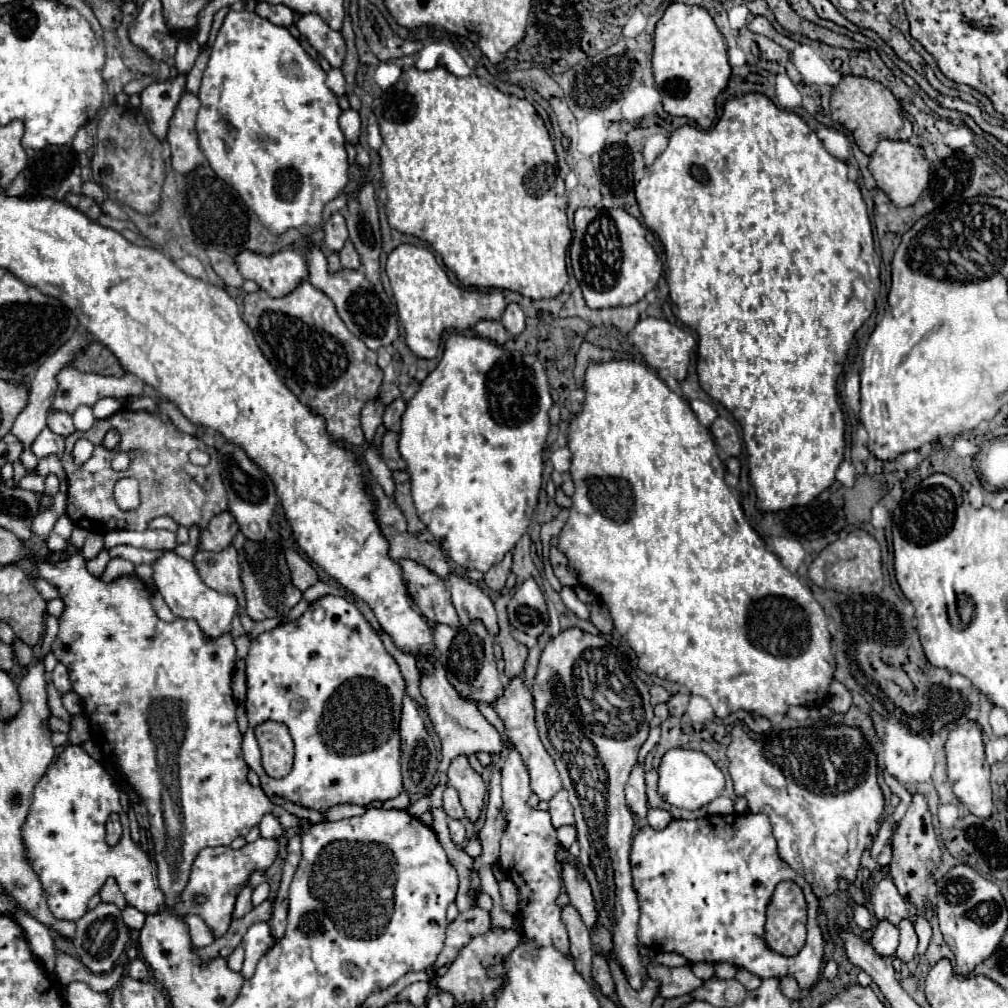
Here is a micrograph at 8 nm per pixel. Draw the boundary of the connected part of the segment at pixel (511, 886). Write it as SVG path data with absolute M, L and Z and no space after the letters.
M505 879L499 883L499 889L501 889L501 905L503 909L509 913L509 915L515 915L517 909L519 909L519 893L517 893L517 887L511 879Z

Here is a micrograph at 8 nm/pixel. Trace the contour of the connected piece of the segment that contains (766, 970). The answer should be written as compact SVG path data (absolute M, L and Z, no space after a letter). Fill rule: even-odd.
M731 813L731 815L711 815L711 817L703 817L703 819L695 819L695 821L681 821L681 819L673 819L665 829L661 831L655 831L651 829L649 825L641 827L639 833L635 835L633 839L633 849L631 849L631 867L633 867L633 879L635 879L635 887L637 887L637 899L639 899L639 905L641 905L641 919L639 919L639 943L655 953L677 953L677 955L683 955L691 965L693 963L701 963L701 961L709 961L709 963L731 963L735 967L741 967L741 969L747 969L749 973L761 977L761 979L769 979L769 977L775 977L775 979L781 979L781 977L793 977L801 989L809 989L817 979L819 979L819 971L821 971L821 963L823 963L823 935L821 935L821 929L819 929L819 923L817 923L817 907L819 907L819 901L817 897L813 895L809 883L797 873L793 871L789 865L781 863L779 859L779 853L777 853L777 843L775 843L775 837L773 837L773 831L771 831L771 825L769 825L769 817L765 813L743 813L743 815L737 815L737 813ZM781 881L795 881L801 889L803 889L803 895L805 895L805 901L807 901L807 913L809 913L809 921L807 921L807 943L805 947L793 955L793 957L785 957L785 955L777 955L763 939L763 933L765 933L765 911L767 911L767 905L769 905L769 899L773 897L773 891L775 887L781 883Z

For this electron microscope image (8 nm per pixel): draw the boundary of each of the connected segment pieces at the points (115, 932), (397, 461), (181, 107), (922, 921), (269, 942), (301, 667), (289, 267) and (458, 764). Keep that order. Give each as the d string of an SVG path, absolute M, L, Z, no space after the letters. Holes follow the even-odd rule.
M99 903L93 911L87 911L77 921L77 933L73 937L73 945L81 963L89 967L93 973L109 973L115 961L125 951L127 943L129 943L129 931L125 929L125 923L121 919L121 909L113 903Z
M387 431L387 433L383 435L383 443L381 443L381 457L383 457L383 461L387 463L387 467L389 467L391 471L395 471L395 469L405 469L405 467L407 467L405 461L401 459L399 449L397 449L397 439L399 439L397 433Z
M183 93L175 113L169 121L167 141L171 145L171 161L173 169L181 175L193 171L193 167L201 165L203 151L199 147L199 139L195 133L195 117L199 111L199 99L193 93Z
M917 917L915 921L915 933L919 937L919 947L917 947L917 955L923 955L927 951L929 939L931 939L931 925L925 917Z
M261 921L261 923L255 923L247 933L245 933L245 939L243 939L243 949L245 949L245 961L243 961L243 969L241 969L241 975L245 979L249 979L259 963L259 959L273 947L275 939L271 935L271 927L269 923Z
M325 595L309 605L309 609L293 623L275 627L257 635L251 643L247 663L247 719L249 729L243 735L243 757L249 769L261 779L265 795L279 795L291 803L327 811L341 803L369 805L371 801L387 801L403 791L401 763L399 763L399 721L401 703L405 695L405 681L399 673L399 665L385 651L383 641L375 629L367 623L355 603ZM315 607L325 609L325 619L315 623L311 613ZM263 721L277 721L289 727L295 743L295 765L283 779L271 779L263 765L253 729Z
M287 247L273 255L261 255L245 249L235 255L235 263L243 279L255 281L271 297L287 295L301 279L307 277L305 257Z
M455 757L447 771L447 785L459 791L461 805L465 809L465 819L477 823L481 811L485 807L487 787L479 773L475 773L467 761L467 757Z

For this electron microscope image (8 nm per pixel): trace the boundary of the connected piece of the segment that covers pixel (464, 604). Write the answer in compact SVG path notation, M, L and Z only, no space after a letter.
M449 573L447 585L451 591L451 601L459 613L459 619L463 623L469 623L469 619L479 619L487 627L491 635L497 633L497 615L493 609L493 603L489 595L469 579L465 579L459 573Z

